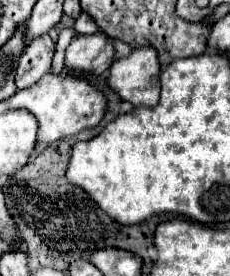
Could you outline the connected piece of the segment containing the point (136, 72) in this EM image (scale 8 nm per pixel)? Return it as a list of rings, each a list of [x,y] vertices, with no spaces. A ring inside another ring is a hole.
[[[153,47],[133,49],[129,57],[115,59],[107,85],[131,105],[155,107],[159,101],[159,61]]]

